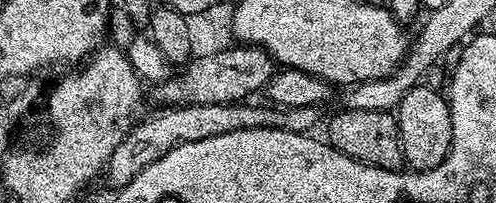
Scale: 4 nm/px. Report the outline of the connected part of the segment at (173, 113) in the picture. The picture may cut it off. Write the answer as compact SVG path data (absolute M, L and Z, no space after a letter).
M207 103L206 105L178 105L176 107L162 108L160 111L157 111L161 113L147 118L146 121L138 120L130 128L125 138L119 143L119 147L115 147L111 159L105 165L103 177L106 177L111 184L117 185L116 187L124 187L127 183L131 183L131 179L135 179L135 175L139 175L139 171L151 167L151 163L163 159L163 155L167 155L167 151L171 151L183 143L195 143L199 139L211 139L215 135L223 135L231 131L243 131L244 129L286 129L292 133L308 134L317 125L317 113L319 113L319 109L315 105L286 111L281 107L268 107L269 109L264 109L261 105L249 104L253 103L234 103L232 105Z

